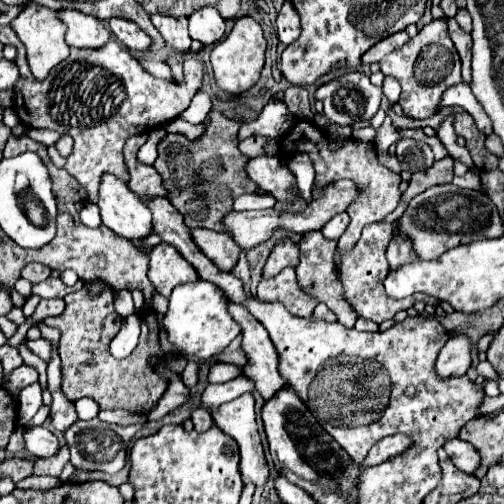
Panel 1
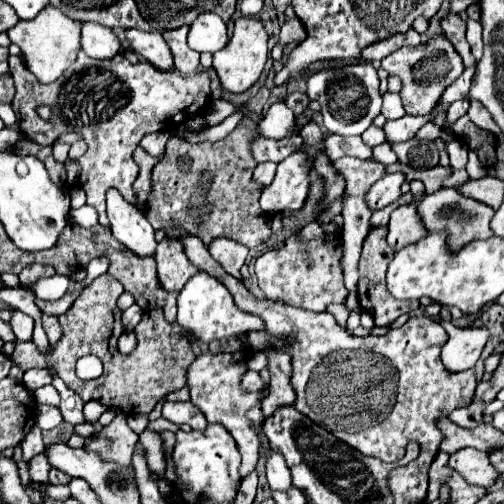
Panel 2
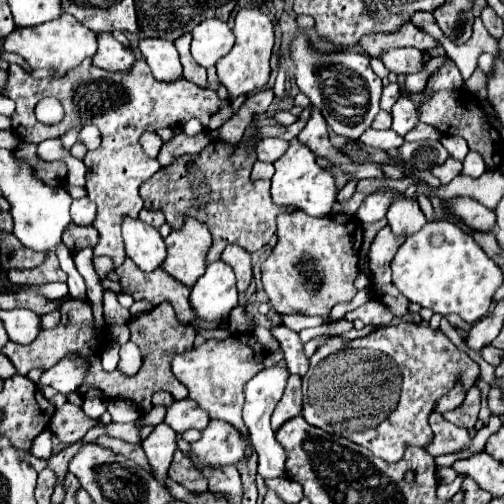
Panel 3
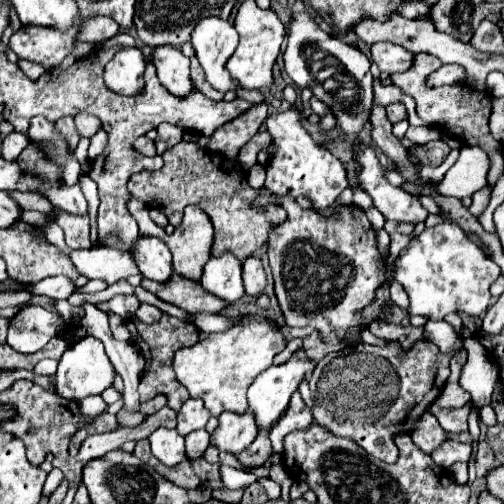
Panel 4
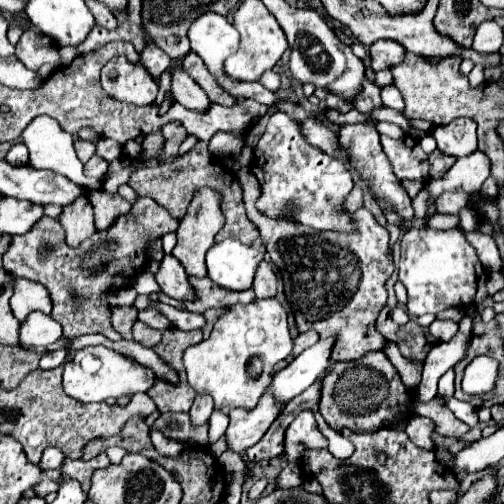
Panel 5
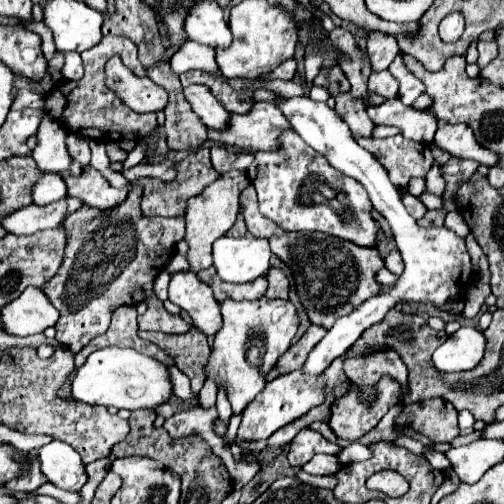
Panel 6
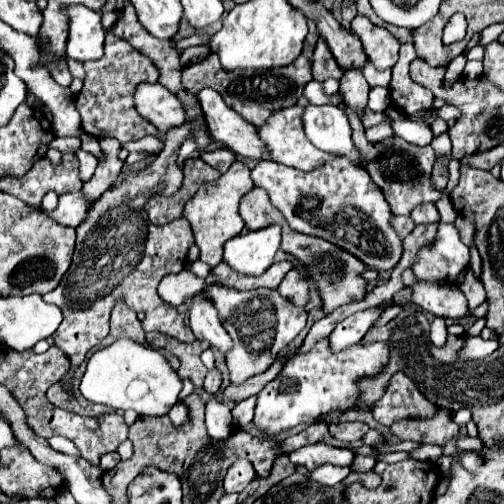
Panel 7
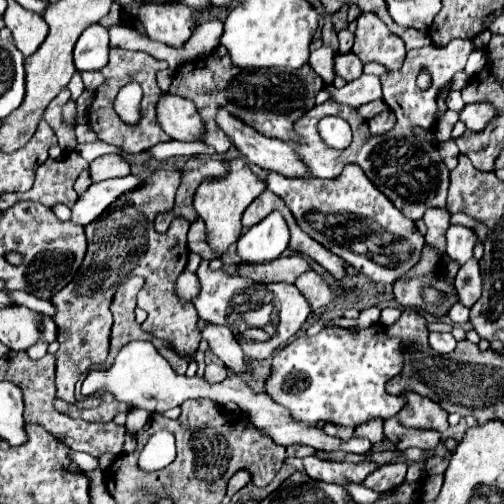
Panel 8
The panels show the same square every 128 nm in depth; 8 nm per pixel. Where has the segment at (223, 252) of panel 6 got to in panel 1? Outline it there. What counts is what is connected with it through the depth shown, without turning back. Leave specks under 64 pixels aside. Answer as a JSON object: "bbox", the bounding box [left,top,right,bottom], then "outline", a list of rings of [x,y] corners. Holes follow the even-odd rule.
{"bbox":[162,280,240,366],"outline":[[[196,280],[192,284],[182,284],[172,290],[168,312],[162,316],[162,328],[166,332],[168,344],[174,352],[166,354],[166,364],[170,366],[174,360],[200,358],[208,360],[218,356],[238,334],[240,326],[226,312],[226,296],[212,282]]]}

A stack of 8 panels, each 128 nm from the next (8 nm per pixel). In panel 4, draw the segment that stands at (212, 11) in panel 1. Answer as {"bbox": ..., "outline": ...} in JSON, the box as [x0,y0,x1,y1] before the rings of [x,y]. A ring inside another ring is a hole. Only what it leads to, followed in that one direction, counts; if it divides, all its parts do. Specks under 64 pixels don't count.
{"bbox":[192,16,238,92],"outline":[[[216,16],[204,18],[192,30],[192,46],[200,66],[206,72],[206,80],[216,90],[228,92],[238,88],[238,84],[224,70],[226,60],[234,54],[238,46],[238,32],[230,22]]]}

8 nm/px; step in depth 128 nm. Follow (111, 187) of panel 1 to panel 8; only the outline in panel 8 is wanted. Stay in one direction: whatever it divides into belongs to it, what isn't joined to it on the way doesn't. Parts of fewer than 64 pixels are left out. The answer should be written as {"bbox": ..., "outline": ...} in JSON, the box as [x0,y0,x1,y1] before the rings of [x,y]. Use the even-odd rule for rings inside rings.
{"bbox":[202,322,246,372],"outline":[[[208,322],[202,330],[202,340],[208,342],[210,350],[226,364],[230,366],[234,372],[242,372],[246,370],[246,358],[242,354],[242,348],[238,346],[236,338],[232,332],[228,332],[228,326],[220,326],[220,324],[212,324]]]}

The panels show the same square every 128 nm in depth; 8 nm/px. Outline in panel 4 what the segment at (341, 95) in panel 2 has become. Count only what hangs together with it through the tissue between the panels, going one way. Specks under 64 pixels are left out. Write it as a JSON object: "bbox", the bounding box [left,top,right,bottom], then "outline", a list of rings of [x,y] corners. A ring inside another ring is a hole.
{"bbox":[284,11,374,138],"outline":[[[307,11],[296,14],[288,28],[290,36],[288,46],[284,50],[284,68],[288,76],[300,88],[310,88],[312,94],[332,110],[338,128],[348,138],[356,138],[368,124],[368,116],[374,106],[374,78],[370,72],[370,60],[358,48],[320,30]],[[330,70],[336,70],[336,84],[324,84],[332,78],[326,78]]]}

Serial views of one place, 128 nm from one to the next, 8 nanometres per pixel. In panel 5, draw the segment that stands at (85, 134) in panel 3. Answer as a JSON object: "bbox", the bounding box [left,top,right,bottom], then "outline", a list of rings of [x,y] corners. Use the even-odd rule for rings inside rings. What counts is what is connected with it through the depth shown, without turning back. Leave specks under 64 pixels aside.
{"bbox":[96,138,122,162],"outline":[[[100,138],[100,140],[96,142],[96,154],[98,154],[100,158],[108,160],[108,162],[114,160],[114,158],[118,158],[120,152],[122,152],[120,144],[116,144],[116,142],[110,140],[110,138]]]}

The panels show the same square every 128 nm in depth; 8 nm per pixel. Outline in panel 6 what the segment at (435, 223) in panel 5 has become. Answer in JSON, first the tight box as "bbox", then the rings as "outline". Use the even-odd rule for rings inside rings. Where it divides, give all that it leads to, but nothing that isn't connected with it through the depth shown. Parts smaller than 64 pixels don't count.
{"bbox":[444,212,468,238],"outline":[[[450,212],[450,214],[446,214],[446,220],[444,220],[444,226],[448,228],[448,230],[452,230],[452,232],[456,232],[460,238],[466,238],[468,236],[468,226],[466,226],[466,222],[464,222],[464,218],[460,216],[460,212]]]}

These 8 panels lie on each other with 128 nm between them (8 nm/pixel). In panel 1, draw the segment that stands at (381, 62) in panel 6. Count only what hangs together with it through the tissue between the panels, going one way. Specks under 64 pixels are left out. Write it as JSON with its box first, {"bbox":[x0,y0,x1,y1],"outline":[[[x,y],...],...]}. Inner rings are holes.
{"bbox":[380,18,460,120],"outline":[[[446,18],[432,20],[412,40],[408,40],[408,44],[384,56],[384,60],[380,60],[380,70],[382,74],[394,76],[400,82],[402,94],[398,104],[402,106],[408,118],[416,118],[416,120],[432,118],[438,112],[442,94],[450,86],[460,82],[460,58],[448,36]]]}

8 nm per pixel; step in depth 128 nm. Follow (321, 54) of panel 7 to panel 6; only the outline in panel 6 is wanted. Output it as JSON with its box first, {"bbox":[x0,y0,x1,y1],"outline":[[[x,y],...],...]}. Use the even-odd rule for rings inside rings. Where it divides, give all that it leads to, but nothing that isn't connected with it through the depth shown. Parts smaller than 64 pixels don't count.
{"bbox":[314,68,350,98],"outline":[[[334,68],[330,74],[320,72],[314,78],[314,86],[328,88],[328,92],[330,92],[332,98],[336,98],[336,96],[340,96],[340,94],[344,94],[344,92],[350,90],[350,84],[348,84],[348,80],[346,80],[346,76],[344,76],[344,72],[340,68]]]}

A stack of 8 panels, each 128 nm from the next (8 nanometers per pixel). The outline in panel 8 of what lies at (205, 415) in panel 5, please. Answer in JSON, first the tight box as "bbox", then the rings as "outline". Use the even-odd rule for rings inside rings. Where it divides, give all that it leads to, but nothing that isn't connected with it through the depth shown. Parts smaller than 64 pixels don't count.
{"bbox":[204,364,226,384],"outline":[[[208,364],[204,378],[206,378],[210,384],[216,384],[216,382],[220,384],[220,380],[226,378],[226,368],[224,368],[222,364]]]}

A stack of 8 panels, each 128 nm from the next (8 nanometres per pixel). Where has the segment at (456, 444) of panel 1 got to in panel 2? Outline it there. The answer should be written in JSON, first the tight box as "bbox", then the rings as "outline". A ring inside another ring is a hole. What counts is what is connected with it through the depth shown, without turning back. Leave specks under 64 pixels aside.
{"bbox":[450,448,498,486],"outline":[[[462,448],[450,454],[450,466],[470,484],[478,486],[492,486],[498,478],[496,468],[488,460],[488,452],[480,452],[474,448]]]}

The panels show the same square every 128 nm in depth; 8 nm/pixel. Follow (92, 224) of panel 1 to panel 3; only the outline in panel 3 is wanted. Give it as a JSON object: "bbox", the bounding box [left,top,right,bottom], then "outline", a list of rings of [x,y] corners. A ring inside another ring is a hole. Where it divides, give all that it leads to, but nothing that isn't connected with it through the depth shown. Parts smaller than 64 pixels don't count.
{"bbox":[72,198,96,226],"outline":[[[88,198],[74,200],[72,204],[72,222],[78,226],[92,226],[96,218],[96,206]]]}

